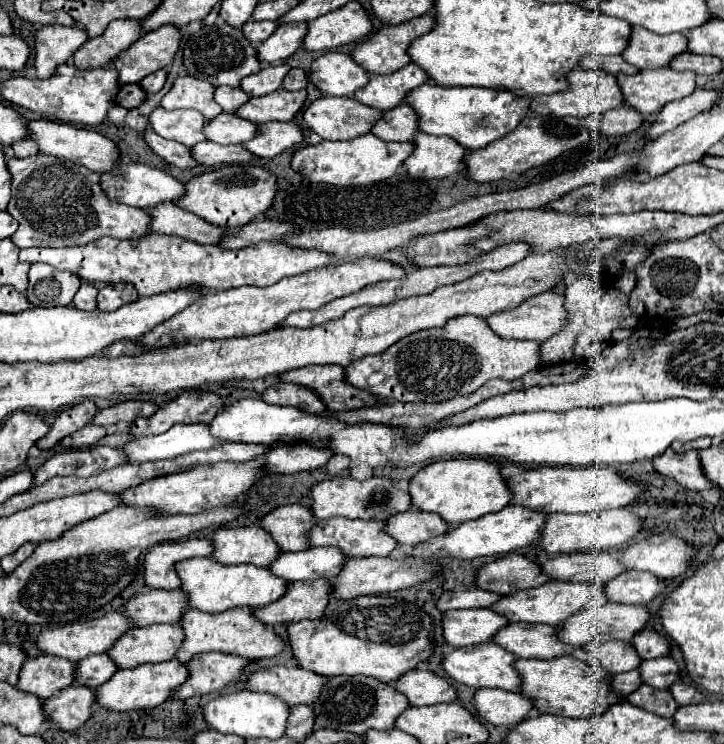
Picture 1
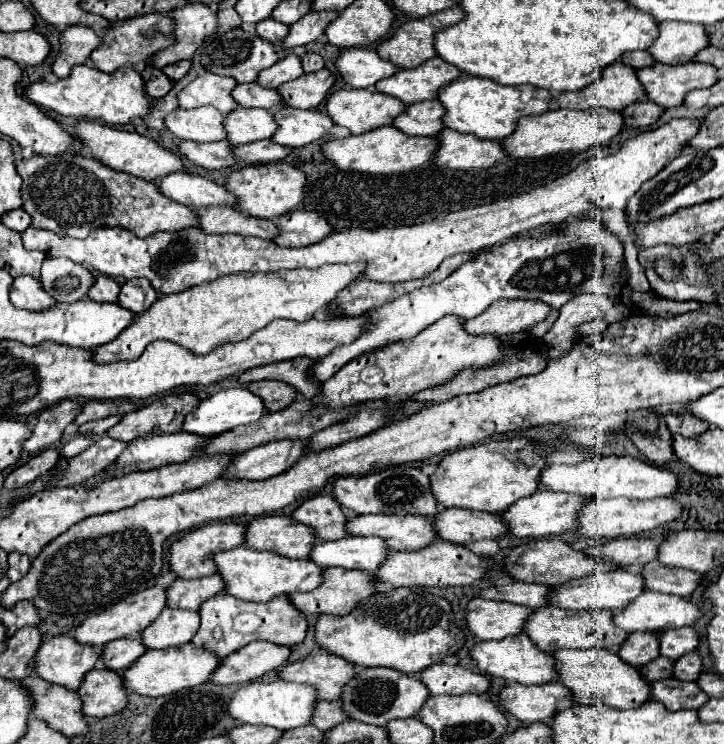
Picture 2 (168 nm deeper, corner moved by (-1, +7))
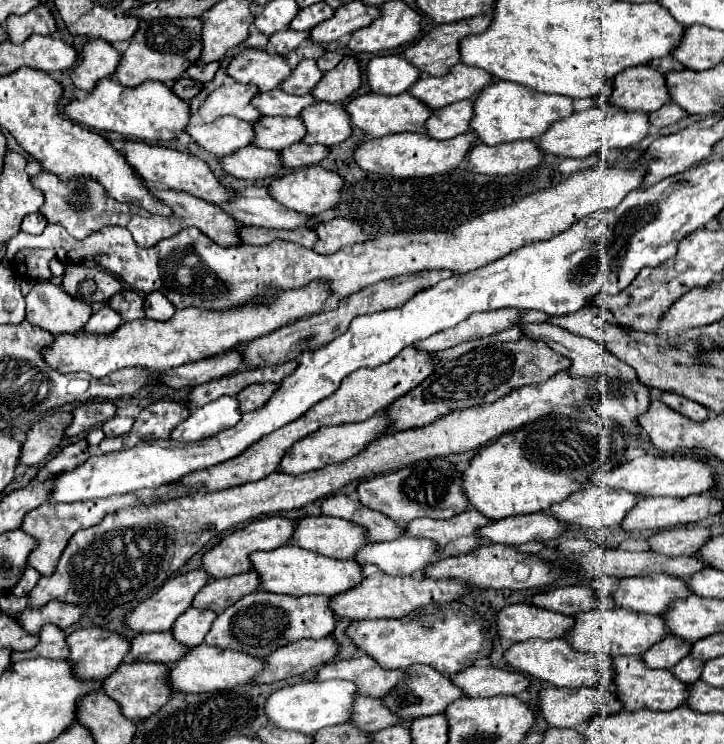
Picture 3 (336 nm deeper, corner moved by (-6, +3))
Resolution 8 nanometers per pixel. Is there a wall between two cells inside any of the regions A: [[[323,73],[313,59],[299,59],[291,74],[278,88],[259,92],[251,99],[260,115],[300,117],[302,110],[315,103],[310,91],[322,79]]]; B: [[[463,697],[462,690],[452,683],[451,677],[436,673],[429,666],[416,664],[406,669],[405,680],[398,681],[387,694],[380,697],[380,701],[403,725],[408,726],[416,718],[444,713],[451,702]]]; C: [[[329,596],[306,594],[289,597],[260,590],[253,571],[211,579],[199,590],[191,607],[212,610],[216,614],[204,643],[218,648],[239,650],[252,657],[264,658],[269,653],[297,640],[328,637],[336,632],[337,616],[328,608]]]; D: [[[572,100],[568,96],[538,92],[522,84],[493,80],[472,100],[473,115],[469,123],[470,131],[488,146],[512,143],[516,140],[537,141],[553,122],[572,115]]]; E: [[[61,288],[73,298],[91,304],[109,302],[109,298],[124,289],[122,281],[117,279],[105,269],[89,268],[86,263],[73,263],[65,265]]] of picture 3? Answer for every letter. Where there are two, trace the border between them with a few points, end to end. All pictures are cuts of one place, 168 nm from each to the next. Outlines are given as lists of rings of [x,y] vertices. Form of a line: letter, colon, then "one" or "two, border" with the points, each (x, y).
A: two, border (278, 88), (287, 93), (308, 93)
B: one
C: two, border (258, 589), (246, 593), (216, 615)
D: one
E: one

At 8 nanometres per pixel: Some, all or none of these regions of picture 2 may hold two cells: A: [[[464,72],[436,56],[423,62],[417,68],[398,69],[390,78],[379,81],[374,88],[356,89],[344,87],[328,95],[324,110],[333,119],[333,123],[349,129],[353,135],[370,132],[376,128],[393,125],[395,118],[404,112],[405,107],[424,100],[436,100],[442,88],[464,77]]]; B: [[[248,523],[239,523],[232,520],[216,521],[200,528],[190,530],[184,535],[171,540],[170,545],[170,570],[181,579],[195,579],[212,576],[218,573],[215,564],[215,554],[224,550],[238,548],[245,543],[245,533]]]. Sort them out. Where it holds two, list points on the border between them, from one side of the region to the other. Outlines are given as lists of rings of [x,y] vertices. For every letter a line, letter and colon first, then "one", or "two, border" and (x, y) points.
A: two, border (373, 88), (394, 95), (406, 105)
B: one

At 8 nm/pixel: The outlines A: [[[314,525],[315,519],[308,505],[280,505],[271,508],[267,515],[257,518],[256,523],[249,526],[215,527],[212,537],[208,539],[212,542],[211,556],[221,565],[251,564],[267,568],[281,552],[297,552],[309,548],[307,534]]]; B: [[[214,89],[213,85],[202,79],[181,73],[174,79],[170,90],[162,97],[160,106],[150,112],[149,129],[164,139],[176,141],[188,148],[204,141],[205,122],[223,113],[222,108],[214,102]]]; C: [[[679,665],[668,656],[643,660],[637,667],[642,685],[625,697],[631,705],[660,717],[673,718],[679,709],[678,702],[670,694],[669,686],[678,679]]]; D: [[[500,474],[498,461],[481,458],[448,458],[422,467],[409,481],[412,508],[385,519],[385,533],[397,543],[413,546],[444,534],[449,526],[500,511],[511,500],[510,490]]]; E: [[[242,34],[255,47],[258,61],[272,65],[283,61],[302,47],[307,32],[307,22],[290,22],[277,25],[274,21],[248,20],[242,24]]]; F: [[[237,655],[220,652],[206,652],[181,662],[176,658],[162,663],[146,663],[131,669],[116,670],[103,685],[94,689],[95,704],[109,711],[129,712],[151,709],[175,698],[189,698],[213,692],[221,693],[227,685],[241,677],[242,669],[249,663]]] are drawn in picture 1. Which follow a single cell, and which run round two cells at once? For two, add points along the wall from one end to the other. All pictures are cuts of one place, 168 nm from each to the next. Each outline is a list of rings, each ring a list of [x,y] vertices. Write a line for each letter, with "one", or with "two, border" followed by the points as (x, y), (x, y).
A: two, border (256, 524), (276, 543), (280, 552)
B: two, border (160, 106), (167, 109), (180, 107), (195, 109), (206, 120)
C: two, border (642, 684), (648, 683), (656, 688), (668, 690)
D: two, border (412, 506), (419, 510), (437, 514), (448, 526)
E: two, border (277, 25), (269, 36), (256, 48)
F: two, border (183, 662), (188, 674), (169, 694), (169, 699)

